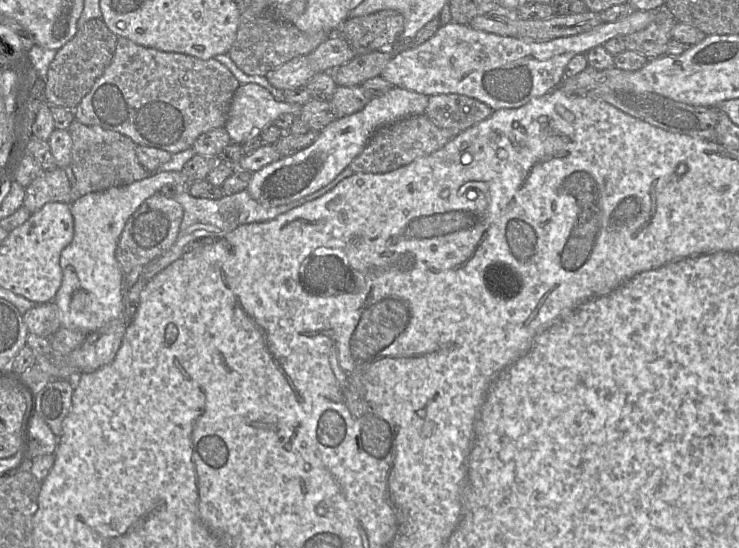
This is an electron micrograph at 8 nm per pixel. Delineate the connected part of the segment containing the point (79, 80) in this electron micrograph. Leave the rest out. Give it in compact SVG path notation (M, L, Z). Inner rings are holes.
M91 19L79 28L76 35L57 51L49 66L46 102L51 106L75 109L112 62L117 39L102 19Z

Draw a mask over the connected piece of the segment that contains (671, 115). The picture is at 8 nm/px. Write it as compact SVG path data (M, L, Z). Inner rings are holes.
M588 67L581 73L565 77L560 88L567 96L602 100L620 111L669 132L716 141L717 110L676 101L656 93L640 71L626 71L616 67L597 70Z

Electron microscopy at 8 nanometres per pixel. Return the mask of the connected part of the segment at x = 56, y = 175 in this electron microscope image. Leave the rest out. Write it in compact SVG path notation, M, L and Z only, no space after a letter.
M63 168L43 171L25 188L23 206L31 214L49 202L73 203L71 185Z

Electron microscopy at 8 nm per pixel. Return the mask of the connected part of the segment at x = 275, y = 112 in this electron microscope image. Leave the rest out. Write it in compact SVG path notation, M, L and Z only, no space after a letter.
M241 84L234 93L224 128L235 143L243 143L282 114L300 116L302 105L279 102L262 86Z

